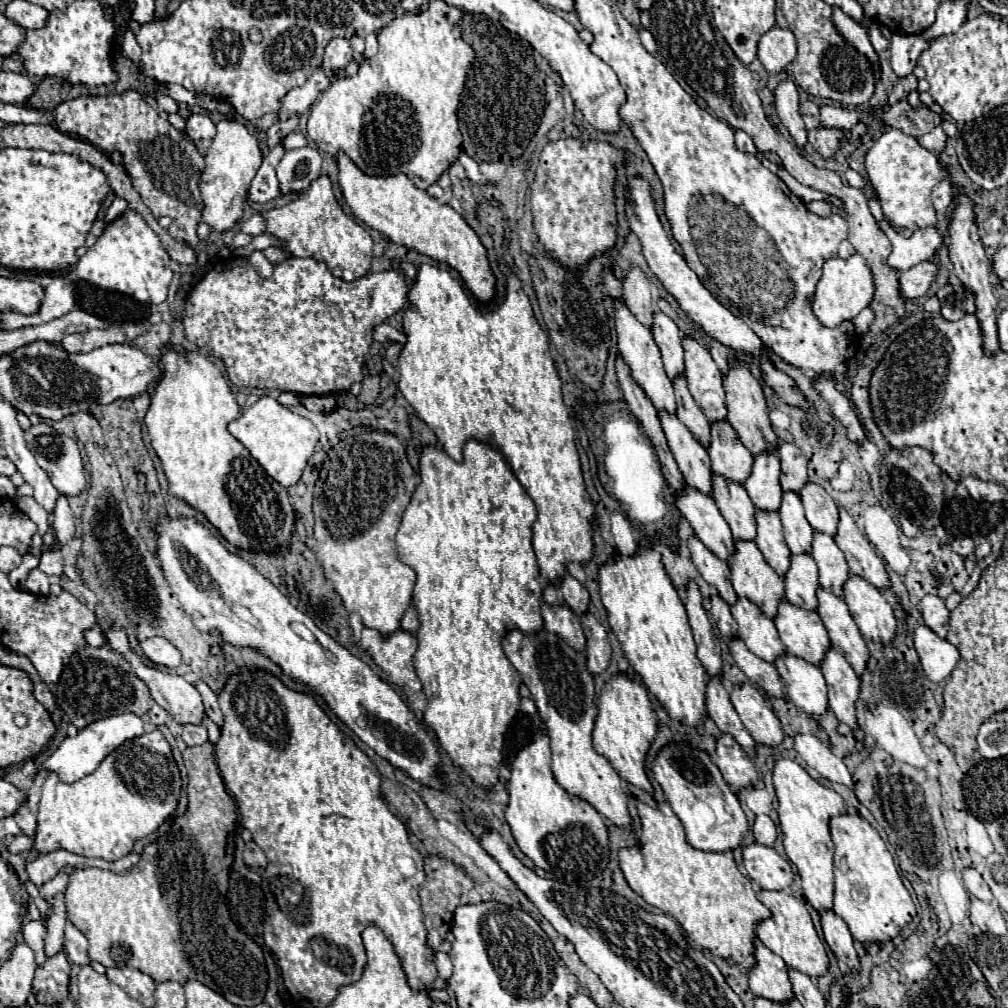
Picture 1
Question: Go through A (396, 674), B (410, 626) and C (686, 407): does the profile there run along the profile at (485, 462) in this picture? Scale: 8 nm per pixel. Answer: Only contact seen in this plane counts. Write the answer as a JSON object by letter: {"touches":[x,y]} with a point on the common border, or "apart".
{"A":{"touches":[414,666]},"B":{"touches":[418,617]},"C":"apart"}

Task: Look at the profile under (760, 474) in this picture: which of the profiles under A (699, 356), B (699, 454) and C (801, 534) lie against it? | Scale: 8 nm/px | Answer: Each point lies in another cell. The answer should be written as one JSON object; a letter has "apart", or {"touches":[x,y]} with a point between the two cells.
{"A":"apart","B":"apart","C":{"touches":[781,501]}}

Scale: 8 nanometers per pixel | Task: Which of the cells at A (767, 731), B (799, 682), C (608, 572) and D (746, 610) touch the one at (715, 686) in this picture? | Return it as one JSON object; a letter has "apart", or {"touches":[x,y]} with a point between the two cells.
{"A":{"touches":[740,719]},"B":"apart","C":{"touches":[705,696]},"D":"apart"}

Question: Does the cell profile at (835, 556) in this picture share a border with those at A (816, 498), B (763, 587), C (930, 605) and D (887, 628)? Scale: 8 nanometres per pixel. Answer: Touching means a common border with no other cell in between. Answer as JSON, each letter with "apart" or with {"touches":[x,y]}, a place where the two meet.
{"A":{"touches":[824,533]},"B":"apart","C":"apart","D":{"touches":[844,584]}}

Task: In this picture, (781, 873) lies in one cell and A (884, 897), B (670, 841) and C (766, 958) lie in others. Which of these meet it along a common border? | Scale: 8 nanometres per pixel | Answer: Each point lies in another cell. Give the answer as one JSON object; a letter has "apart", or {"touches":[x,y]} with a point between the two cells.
{"A":"apart","B":{"touches":[748,876]},"C":"apart"}

